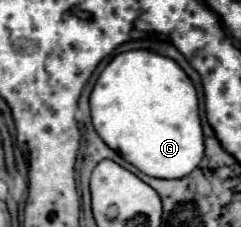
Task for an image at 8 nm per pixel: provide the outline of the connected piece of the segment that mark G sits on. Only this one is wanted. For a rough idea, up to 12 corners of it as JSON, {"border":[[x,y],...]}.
{"border":[[114,56],[98,136],[152,178],[204,156],[196,88],[172,58]]}

